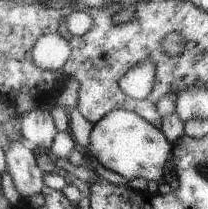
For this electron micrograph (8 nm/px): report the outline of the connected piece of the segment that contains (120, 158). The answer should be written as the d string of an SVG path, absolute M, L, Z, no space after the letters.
M115 110L104 115L93 125L89 135L89 153L108 170L114 171L131 181L142 177L160 183L165 165L173 158L174 145L169 143L161 128L135 112Z

